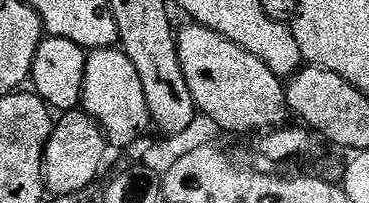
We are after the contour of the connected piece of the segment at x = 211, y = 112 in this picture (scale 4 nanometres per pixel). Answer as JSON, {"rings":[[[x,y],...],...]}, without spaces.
{"rings":[[[188,25],[177,30],[177,55],[198,111],[204,117],[206,114],[219,129],[233,134],[284,127],[287,103],[282,79],[277,78],[263,60],[255,60],[251,52],[219,36],[219,32],[211,32],[206,26]]]}

